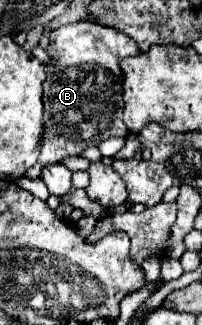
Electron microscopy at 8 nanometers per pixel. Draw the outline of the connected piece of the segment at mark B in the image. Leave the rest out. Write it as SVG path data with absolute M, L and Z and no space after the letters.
M79 21L79 23L71 23L71 25L63 25L63 27L59 27L59 29L53 29L53 31L49 33L49 39L51 39L51 43L49 43L49 47L47 47L47 53L49 53L51 61L45 65L45 69L47 69L47 79L45 79L45 83L43 83L45 133L43 133L43 141L41 141L41 155L39 155L39 159L37 159L37 163L35 163L31 169L27 169L27 177L31 177L31 179L37 179L37 177L41 175L41 169L43 169L45 165L49 165L49 163L59 163L63 157L67 157L67 155L79 155L79 153L85 151L87 147L99 145L101 141L105 141L105 139L109 139L109 137L127 137L127 133L129 133L127 127L125 127L125 123L123 123L123 73L119 71L119 59L121 59L121 57L131 57L131 55L137 55L137 53L139 53L139 47L135 45L135 41L131 41L131 37L127 37L127 35L121 33L121 31L115 31L115 29L111 29L111 27L101 27L101 25L91 23L91 21Z

